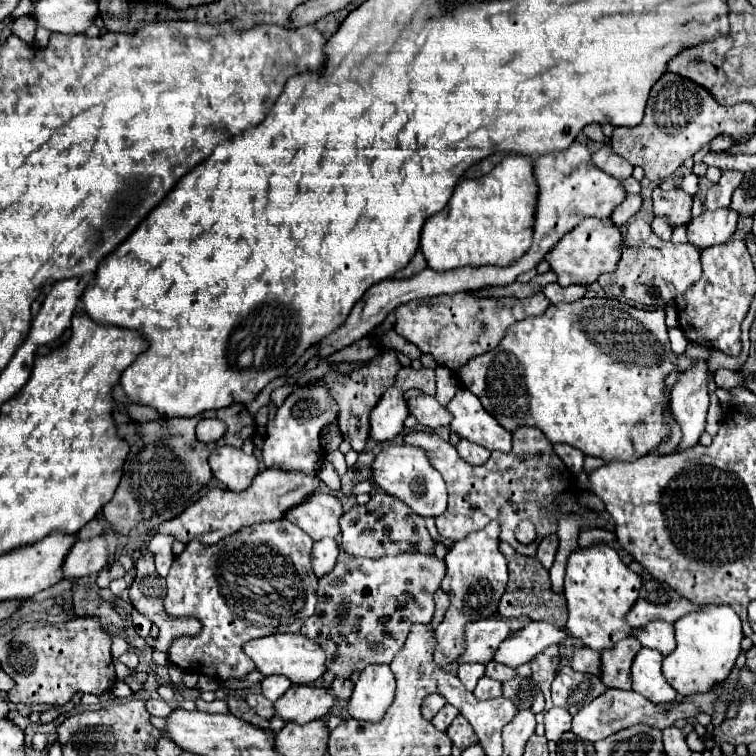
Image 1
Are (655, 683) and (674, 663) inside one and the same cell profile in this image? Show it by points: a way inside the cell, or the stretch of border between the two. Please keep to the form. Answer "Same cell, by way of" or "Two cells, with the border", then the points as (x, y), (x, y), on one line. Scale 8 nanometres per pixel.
Two cells, with the border (665, 656), (662, 663), (662, 673), (664, 674), (666, 681), (670, 682), (670, 685), (672, 685), (672, 687), (676, 689), (678, 695), (681, 698)

